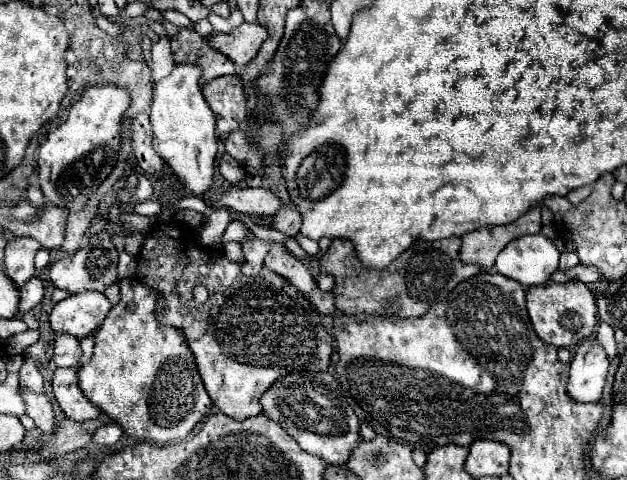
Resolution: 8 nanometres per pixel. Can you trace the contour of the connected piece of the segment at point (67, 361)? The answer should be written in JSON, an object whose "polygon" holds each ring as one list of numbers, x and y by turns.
{"polygon":[[57,333,53,339,53,363,57,367,75,367,81,357,81,345,79,339,67,333]]}

